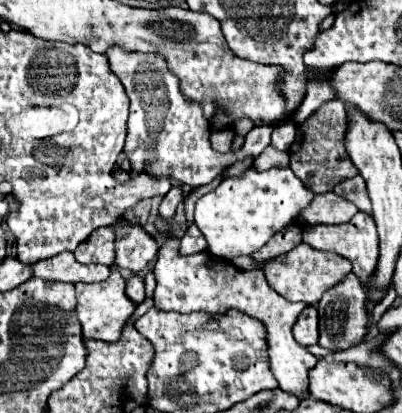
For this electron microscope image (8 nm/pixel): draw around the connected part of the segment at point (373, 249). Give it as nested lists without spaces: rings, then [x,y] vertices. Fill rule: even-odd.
[[[357,213],[347,225],[315,225],[315,227],[305,227],[303,229],[303,243],[321,249],[321,251],[333,251],[339,253],[343,257],[347,257],[353,263],[353,273],[355,277],[361,281],[361,287],[369,287],[375,269],[377,269],[377,261],[379,261],[379,237],[377,237],[377,229],[375,229],[375,221],[365,215],[365,213]]]

